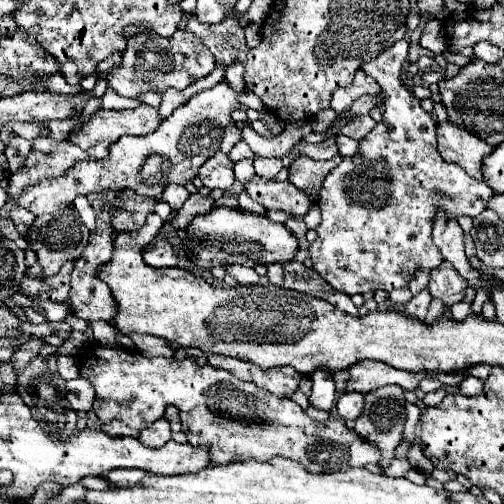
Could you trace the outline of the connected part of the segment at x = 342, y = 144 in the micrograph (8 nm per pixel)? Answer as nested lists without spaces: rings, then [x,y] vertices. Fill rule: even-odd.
[[[343,134],[335,136],[335,140],[337,140],[337,148],[339,148],[339,154],[341,154],[341,156],[353,156],[353,154],[357,152],[357,148],[359,148],[359,142],[357,142],[357,140],[347,138],[347,136],[343,136]]]

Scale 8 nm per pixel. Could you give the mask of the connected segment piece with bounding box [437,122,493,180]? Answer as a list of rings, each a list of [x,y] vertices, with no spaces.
[[[445,122],[437,126],[437,140],[439,140],[439,154],[445,162],[459,164],[471,178],[483,180],[481,166],[483,158],[493,152],[493,146],[485,144],[471,132]]]

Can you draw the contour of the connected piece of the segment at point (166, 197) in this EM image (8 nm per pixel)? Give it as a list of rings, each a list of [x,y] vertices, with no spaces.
[[[169,184],[165,188],[163,196],[161,196],[161,200],[171,206],[171,210],[179,210],[187,198],[189,198],[187,188],[185,186],[177,186],[177,184]]]

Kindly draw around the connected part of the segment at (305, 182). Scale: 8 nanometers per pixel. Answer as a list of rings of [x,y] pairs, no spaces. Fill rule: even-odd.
[[[299,156],[289,166],[289,182],[293,186],[297,186],[299,190],[305,190],[305,192],[317,196],[327,170],[335,168],[339,162],[341,162],[341,156],[335,156],[333,160],[327,160],[327,162],[317,162],[307,156]]]

